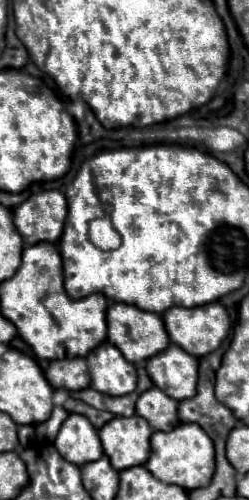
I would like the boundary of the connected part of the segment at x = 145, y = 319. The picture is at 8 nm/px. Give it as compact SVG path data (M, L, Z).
M111 303L107 309L107 327L109 327L109 335L107 341L115 347L119 347L119 351L123 353L123 357L131 363L137 361L145 361L151 355L157 355L159 351L169 347L169 335L163 327L163 317L149 313L149 311L141 311L135 305L127 305L127 303Z

